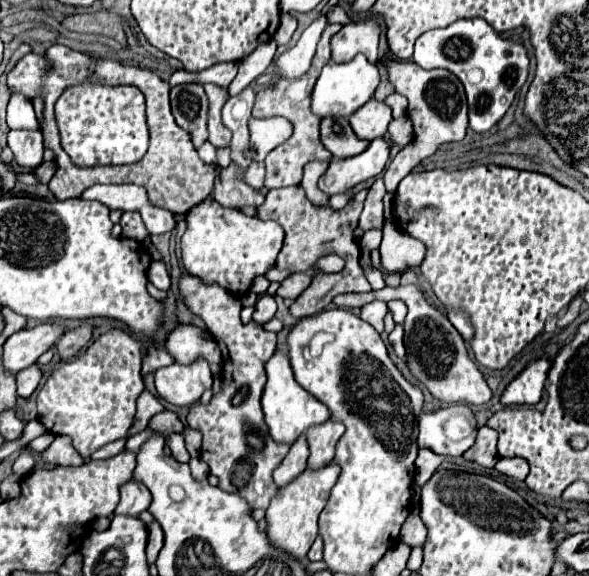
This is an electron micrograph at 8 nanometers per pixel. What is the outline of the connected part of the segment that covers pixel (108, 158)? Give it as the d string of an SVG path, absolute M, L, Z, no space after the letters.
M79 84L65 88L55 104L61 146L75 166L135 164L147 154L149 128L145 118L145 96L137 88Z

